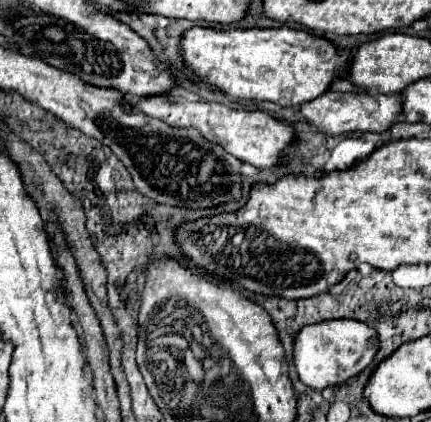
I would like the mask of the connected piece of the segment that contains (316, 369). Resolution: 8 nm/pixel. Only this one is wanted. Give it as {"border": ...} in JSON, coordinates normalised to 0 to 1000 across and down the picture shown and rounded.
{"border":[[[756,758],[705,773],[682,815],[682,863],[696,900],[729,924],[789,915],[849,877],[877,834],[877,791],[868,777],[831,758]]]}

